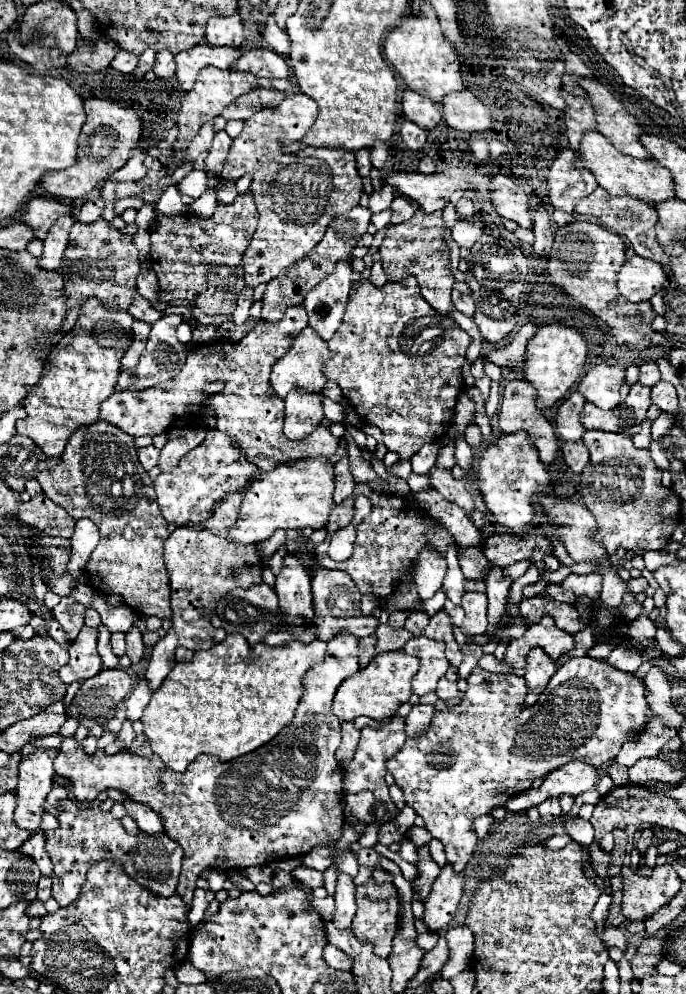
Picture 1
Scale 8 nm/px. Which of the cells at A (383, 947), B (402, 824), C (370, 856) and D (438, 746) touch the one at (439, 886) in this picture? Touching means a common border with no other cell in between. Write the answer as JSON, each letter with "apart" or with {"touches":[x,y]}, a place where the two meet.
{"A":"apart","B":"apart","C":"apart","D":{"touches":[453,868]}}

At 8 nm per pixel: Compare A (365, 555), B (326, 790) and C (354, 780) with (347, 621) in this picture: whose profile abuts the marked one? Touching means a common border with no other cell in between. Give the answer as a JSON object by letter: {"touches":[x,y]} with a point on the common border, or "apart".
{"A":{"touches":[344,572]},"B":{"touches":[341,633]},"C":"apart"}

